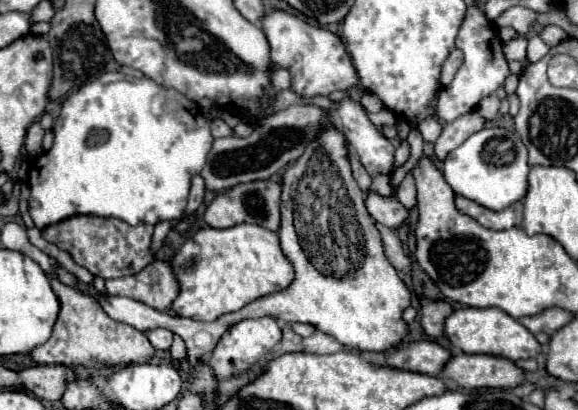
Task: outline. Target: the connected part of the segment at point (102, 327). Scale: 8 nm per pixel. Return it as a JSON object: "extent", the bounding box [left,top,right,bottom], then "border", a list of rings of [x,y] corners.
{"extent":[31,274,155,368],"border":[[[55,274],[49,278],[61,302],[61,312],[55,322],[53,336],[31,352],[31,358],[37,364],[63,364],[69,368],[73,366],[113,368],[113,366],[125,366],[125,364],[145,364],[153,358],[155,348],[151,346],[151,342],[147,340],[143,332],[135,330],[129,324],[111,320],[93,296],[63,284]]]}

